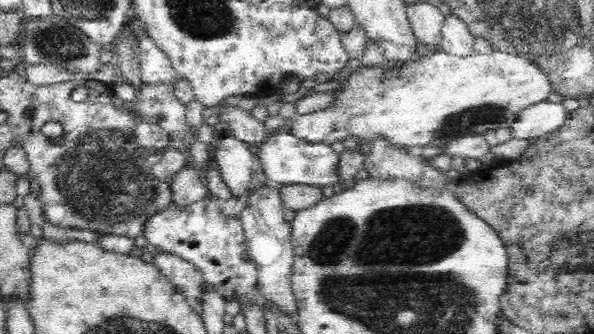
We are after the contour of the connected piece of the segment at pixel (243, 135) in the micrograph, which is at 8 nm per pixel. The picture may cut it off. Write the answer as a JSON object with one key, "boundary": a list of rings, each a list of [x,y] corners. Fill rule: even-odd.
{"boundary":[[[224,104],[218,105],[220,112],[224,112],[222,121],[229,123],[230,134],[240,138],[240,141],[251,146],[255,151],[260,145],[266,143],[269,135],[266,134],[264,123],[260,123],[247,110],[240,107],[222,108]]]}

